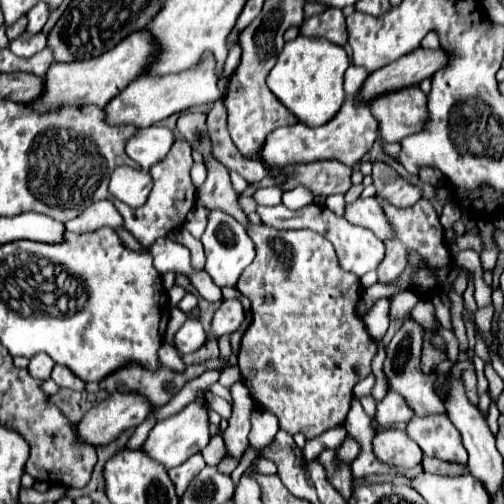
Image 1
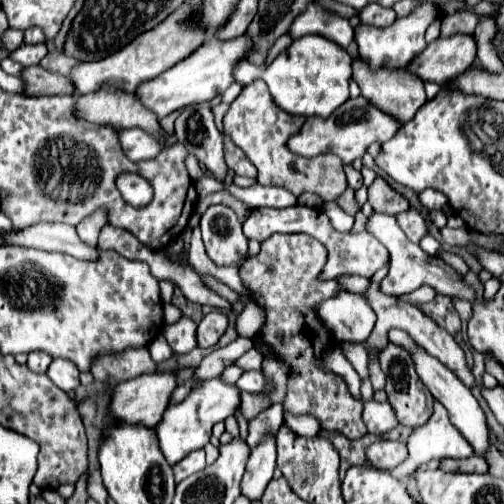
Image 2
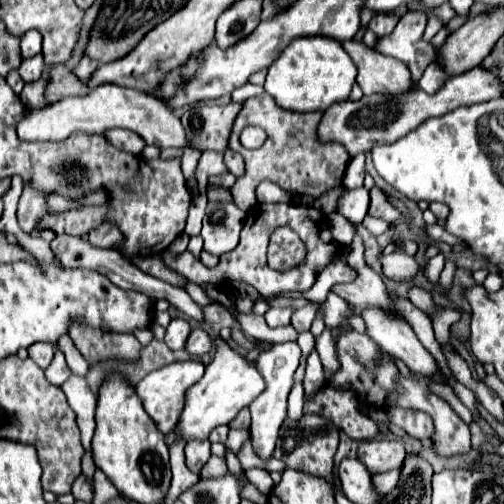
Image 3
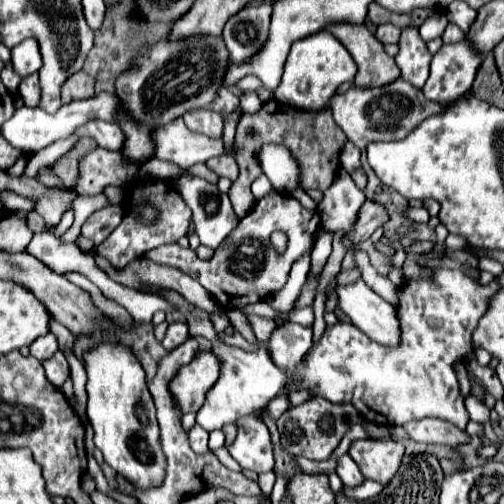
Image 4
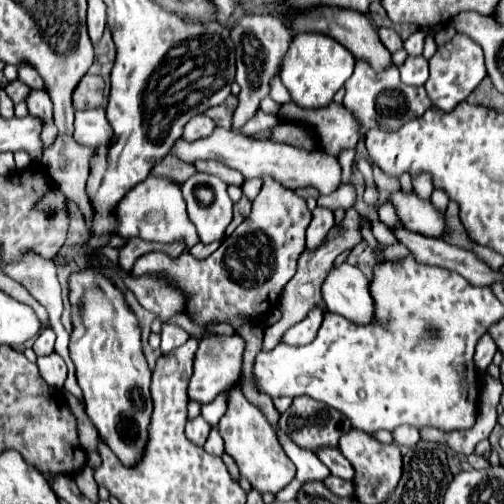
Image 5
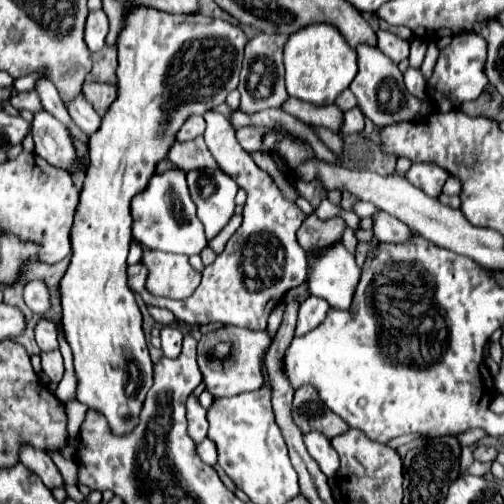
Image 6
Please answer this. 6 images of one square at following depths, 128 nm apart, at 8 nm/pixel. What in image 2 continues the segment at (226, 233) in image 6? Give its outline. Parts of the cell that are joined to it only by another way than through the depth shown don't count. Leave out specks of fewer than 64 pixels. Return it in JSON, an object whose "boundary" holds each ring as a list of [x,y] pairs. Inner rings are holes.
{"boundary":[[[256,80],[248,86],[244,86],[242,94],[230,104],[226,116],[224,116],[224,132],[232,138],[232,142],[244,150],[244,154],[250,158],[250,162],[256,166],[256,182],[264,186],[282,186],[290,190],[294,196],[300,196],[302,192],[318,194],[324,202],[336,200],[346,188],[346,176],[344,176],[344,164],[338,156],[322,154],[322,158],[302,158],[294,152],[288,152],[288,136],[294,136],[300,132],[306,116],[292,116],[278,108],[262,80]]]}

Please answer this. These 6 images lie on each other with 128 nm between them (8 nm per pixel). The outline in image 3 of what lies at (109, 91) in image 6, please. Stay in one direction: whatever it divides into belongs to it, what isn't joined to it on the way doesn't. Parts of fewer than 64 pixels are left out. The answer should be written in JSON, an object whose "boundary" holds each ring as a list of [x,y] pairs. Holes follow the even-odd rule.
{"boundary":[[[54,66],[52,80],[48,82],[48,88],[46,88],[46,100],[58,102],[68,96],[84,96],[88,90],[90,88],[76,74],[72,74],[66,66]]]}

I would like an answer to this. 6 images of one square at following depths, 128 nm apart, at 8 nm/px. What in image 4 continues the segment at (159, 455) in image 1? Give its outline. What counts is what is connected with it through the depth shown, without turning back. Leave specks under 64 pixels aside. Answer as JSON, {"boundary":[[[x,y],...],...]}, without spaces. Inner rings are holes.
{"boundary":[[[434,266],[430,270],[432,270],[430,280],[412,280],[412,278],[408,278],[398,288],[398,306],[396,306],[396,318],[400,320],[400,344],[398,346],[376,344],[364,332],[360,332],[356,326],[352,326],[348,322],[336,322],[334,326],[326,326],[322,338],[318,342],[314,342],[314,346],[296,364],[294,370],[284,370],[284,368],[276,366],[264,344],[260,344],[260,348],[254,350],[254,352],[246,352],[246,350],[240,350],[240,348],[230,348],[226,344],[220,344],[216,340],[216,332],[214,332],[214,328],[208,320],[208,312],[188,304],[176,292],[164,290],[162,296],[168,302],[176,304],[180,308],[180,312],[186,316],[188,326],[190,326],[190,334],[192,336],[200,334],[200,336],[208,338],[212,342],[214,354],[222,362],[220,378],[212,386],[212,390],[206,394],[206,402],[198,410],[196,422],[204,430],[212,432],[212,430],[222,428],[224,424],[236,422],[240,416],[262,410],[278,394],[284,394],[284,392],[290,394],[290,392],[306,390],[306,392],[310,392],[310,396],[322,396],[322,398],[326,398],[334,404],[342,404],[342,402],[352,404],[362,414],[362,418],[366,422],[372,422],[372,424],[392,426],[392,424],[406,424],[410,420],[420,420],[420,418],[440,418],[440,420],[452,422],[460,430],[466,430],[466,424],[468,424],[470,416],[468,416],[468,410],[464,406],[464,396],[460,392],[454,366],[458,362],[464,362],[466,356],[474,350],[472,332],[476,330],[478,320],[488,310],[488,304],[490,304],[492,296],[502,286],[498,284],[496,278],[492,280],[492,284],[484,286],[480,282],[474,282],[462,270],[448,270],[448,268],[440,268],[440,266]]]}

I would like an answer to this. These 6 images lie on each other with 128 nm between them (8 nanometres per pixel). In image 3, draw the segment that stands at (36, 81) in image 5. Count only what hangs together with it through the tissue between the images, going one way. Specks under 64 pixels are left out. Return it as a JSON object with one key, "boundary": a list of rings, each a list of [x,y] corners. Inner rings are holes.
{"boundary":[[[36,30],[26,32],[20,38],[20,52],[22,52],[22,58],[40,54],[42,52],[42,36],[40,36],[40,32],[36,32]]]}

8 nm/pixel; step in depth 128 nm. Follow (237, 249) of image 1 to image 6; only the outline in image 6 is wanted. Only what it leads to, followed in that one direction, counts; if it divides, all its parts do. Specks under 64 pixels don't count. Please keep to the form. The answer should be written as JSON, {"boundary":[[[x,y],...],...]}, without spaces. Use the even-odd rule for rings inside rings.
{"boundary":[[[204,168],[204,170],[188,172],[188,188],[194,204],[198,206],[198,218],[206,228],[206,238],[210,240],[224,228],[224,224],[228,224],[228,220],[234,214],[236,182],[228,174],[224,174],[220,168]]]}

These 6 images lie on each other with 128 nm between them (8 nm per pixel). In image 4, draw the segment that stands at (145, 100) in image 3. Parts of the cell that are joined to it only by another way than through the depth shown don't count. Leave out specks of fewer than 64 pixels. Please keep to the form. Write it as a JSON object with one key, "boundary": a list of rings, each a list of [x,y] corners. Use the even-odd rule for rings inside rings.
{"boundary":[[[96,94],[88,100],[74,100],[70,104],[64,104],[56,114],[48,114],[42,108],[26,108],[22,106],[20,110],[16,110],[16,114],[2,124],[2,136],[4,140],[8,140],[8,144],[12,144],[14,148],[22,150],[24,154],[36,154],[42,148],[46,148],[48,144],[70,136],[76,128],[92,122],[92,120],[104,120],[104,122],[114,122],[114,112],[118,110],[120,100],[114,94]],[[182,118],[166,126],[158,126],[152,132],[152,138],[156,144],[156,158],[172,162],[184,170],[198,162],[206,162],[214,156],[222,156],[222,154],[236,156],[234,142],[226,146],[224,140],[212,140],[204,134],[190,132]]]}

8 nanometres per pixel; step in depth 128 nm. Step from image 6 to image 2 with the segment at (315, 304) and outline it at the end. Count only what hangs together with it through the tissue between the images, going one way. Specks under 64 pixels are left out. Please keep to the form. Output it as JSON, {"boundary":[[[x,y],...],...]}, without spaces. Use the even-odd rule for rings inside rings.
{"boundary":[[[246,370],[236,382],[236,386],[250,394],[264,394],[266,390],[274,388],[274,384],[264,376],[262,370]],[[264,436],[256,448],[250,448],[246,474],[242,480],[242,494],[248,500],[260,500],[276,468],[276,438]]]}

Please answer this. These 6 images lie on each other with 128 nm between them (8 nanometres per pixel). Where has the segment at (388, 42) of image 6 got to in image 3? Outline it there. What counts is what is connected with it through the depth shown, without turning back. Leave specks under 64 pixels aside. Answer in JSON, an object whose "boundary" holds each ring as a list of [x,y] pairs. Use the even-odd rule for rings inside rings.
{"boundary":[[[378,14],[372,18],[372,22],[368,24],[368,28],[376,34],[376,36],[388,36],[394,28],[396,28],[398,18],[396,16],[386,16],[386,14]]]}

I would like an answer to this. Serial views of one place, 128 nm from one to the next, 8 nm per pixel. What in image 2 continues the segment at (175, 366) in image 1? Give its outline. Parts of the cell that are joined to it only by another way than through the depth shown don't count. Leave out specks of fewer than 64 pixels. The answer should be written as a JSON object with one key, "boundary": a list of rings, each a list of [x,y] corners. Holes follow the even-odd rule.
{"boundary":[[[158,334],[156,338],[152,338],[152,342],[148,344],[148,352],[150,352],[152,360],[156,360],[156,362],[164,362],[164,360],[168,360],[172,356],[172,350],[166,344],[166,340],[164,340],[162,334]]]}

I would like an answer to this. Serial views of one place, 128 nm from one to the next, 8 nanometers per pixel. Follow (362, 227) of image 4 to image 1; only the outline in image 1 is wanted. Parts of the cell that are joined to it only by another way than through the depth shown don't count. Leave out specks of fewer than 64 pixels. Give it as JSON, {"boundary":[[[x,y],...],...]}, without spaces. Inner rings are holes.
{"boundary":[[[374,162],[372,180],[376,188],[376,198],[386,200],[388,204],[394,204],[398,208],[408,208],[422,198],[422,192],[416,186],[408,184],[390,166],[382,162]]]}

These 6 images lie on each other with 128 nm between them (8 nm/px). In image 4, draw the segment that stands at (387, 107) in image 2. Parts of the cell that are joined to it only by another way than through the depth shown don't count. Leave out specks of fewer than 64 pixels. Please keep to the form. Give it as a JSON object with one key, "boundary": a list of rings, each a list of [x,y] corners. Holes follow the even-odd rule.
{"boundary":[[[330,24],[324,30],[336,36],[358,64],[354,78],[358,86],[384,86],[400,78],[394,58],[384,52],[382,42],[376,40],[366,24]]]}

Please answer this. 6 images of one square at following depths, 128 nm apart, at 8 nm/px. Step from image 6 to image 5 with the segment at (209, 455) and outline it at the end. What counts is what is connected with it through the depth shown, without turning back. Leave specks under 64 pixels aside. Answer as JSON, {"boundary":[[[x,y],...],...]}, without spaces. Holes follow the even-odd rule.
{"boundary":[[[212,428],[210,436],[208,436],[206,444],[204,444],[204,450],[206,450],[208,454],[212,454],[212,456],[222,456],[222,452],[224,452],[224,440],[218,436],[216,428]]]}

